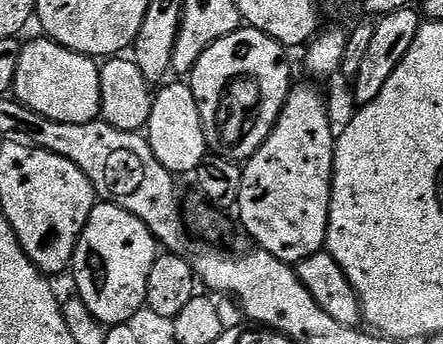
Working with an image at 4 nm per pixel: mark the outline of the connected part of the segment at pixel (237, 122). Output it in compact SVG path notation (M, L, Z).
M243 27L212 43L194 64L188 84L200 107L211 154L245 163L268 139L292 88L287 50L264 31Z

